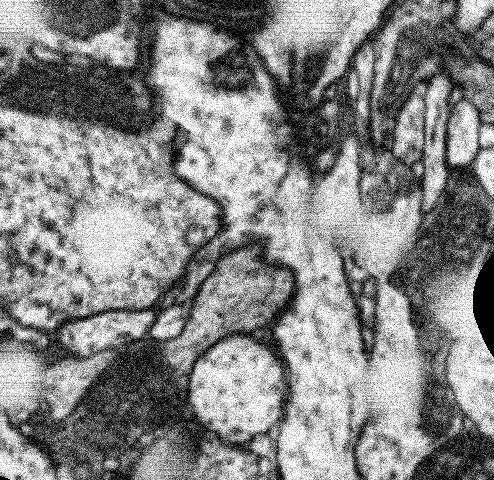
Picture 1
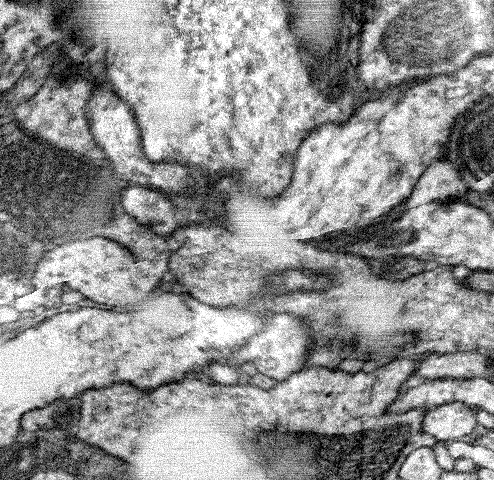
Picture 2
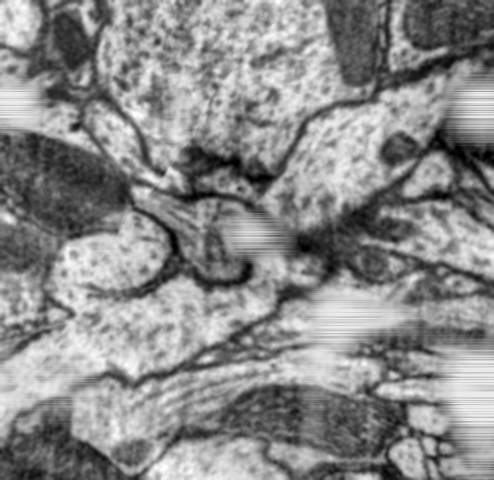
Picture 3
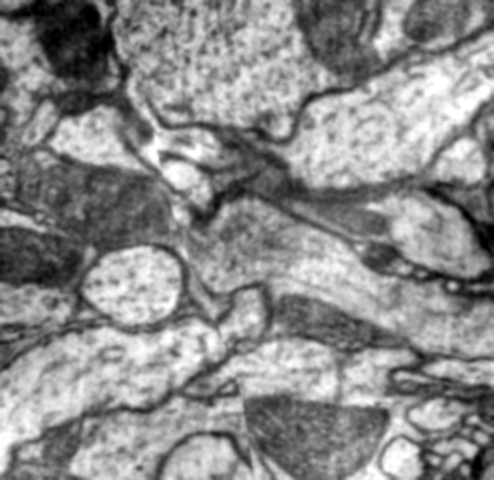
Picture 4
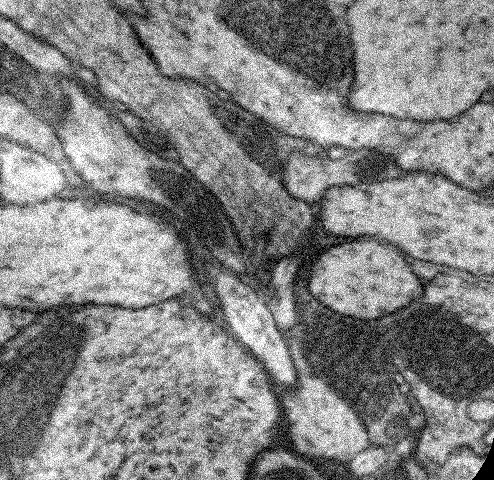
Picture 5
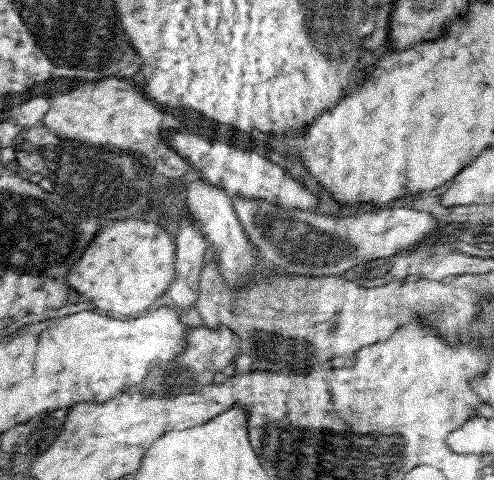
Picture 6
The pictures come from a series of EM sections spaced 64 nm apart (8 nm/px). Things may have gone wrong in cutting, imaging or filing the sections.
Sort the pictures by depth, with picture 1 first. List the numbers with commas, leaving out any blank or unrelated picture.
1, 3, 2, 4, 5, 6

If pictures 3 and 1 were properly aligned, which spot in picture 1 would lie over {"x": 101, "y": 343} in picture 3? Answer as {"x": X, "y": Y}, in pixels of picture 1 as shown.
{"x": 332, "y": 432}

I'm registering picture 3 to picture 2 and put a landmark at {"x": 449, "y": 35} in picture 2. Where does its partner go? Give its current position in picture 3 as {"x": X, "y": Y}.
{"x": 470, "y": 7}

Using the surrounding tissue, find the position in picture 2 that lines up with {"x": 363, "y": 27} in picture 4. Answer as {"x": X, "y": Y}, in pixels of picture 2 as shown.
{"x": 354, "y": 41}

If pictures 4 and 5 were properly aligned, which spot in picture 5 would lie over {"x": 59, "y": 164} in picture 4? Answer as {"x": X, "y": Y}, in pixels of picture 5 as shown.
{"x": 368, "y": 427}

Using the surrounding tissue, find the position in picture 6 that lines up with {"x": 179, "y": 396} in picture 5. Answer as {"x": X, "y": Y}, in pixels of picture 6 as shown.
{"x": 216, "y": 62}

